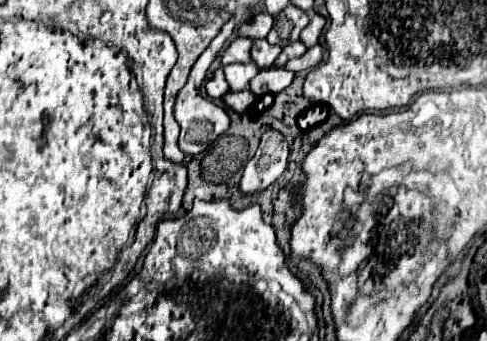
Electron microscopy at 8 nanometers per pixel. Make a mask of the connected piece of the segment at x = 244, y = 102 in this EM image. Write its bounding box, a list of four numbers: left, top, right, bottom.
[224,91,256,113]

